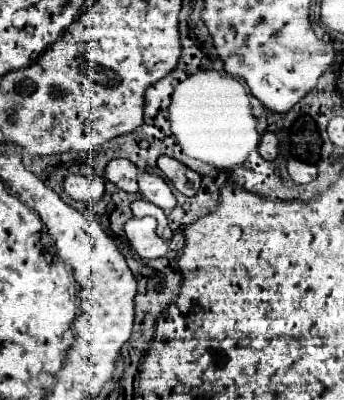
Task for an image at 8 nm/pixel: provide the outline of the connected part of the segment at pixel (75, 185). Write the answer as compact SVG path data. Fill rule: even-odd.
M67 175L63 181L65 193L75 201L97 203L105 193L103 177L85 177L85 175Z

